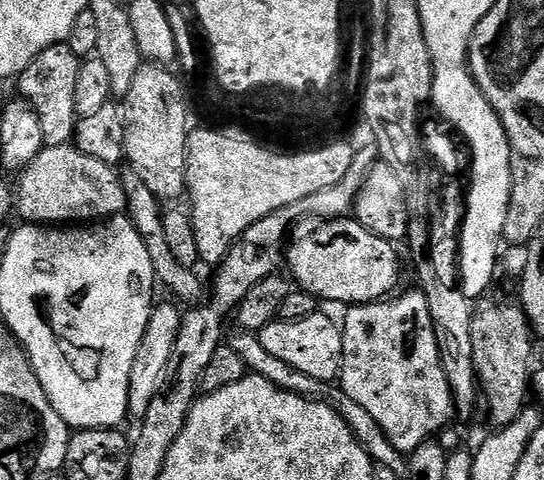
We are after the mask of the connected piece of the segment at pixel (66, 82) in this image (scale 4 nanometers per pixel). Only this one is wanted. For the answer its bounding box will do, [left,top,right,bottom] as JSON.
[16,42,83,146]

